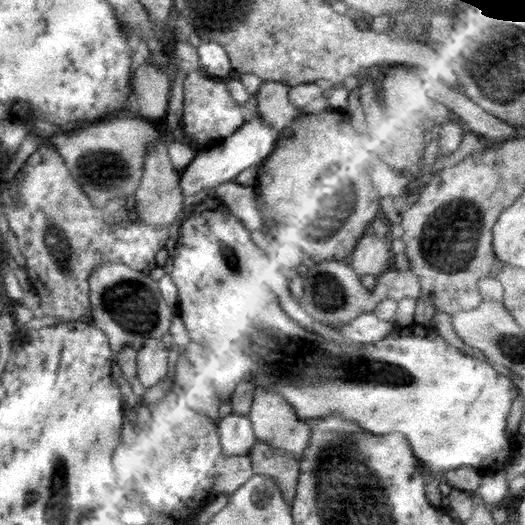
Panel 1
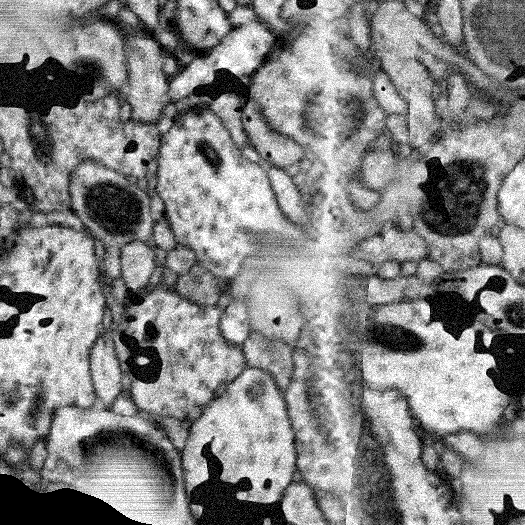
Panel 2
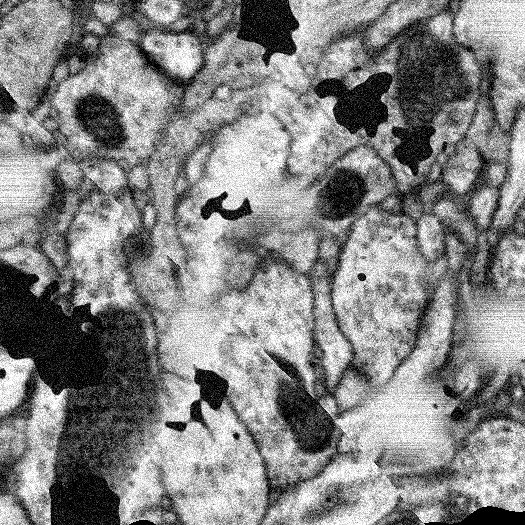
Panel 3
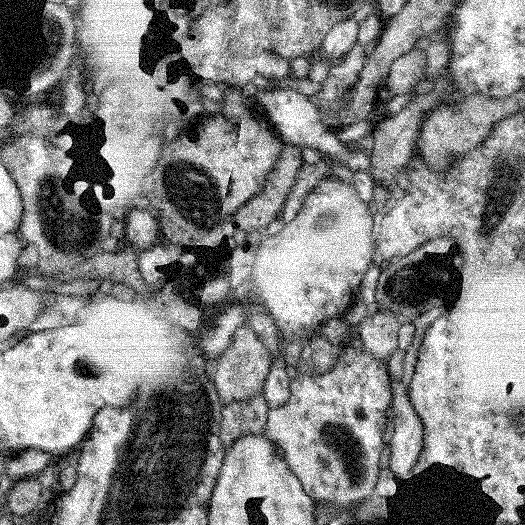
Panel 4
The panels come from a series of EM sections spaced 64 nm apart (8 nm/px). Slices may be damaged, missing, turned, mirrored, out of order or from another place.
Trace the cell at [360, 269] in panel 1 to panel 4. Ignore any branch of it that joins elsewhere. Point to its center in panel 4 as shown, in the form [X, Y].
[144, 229]

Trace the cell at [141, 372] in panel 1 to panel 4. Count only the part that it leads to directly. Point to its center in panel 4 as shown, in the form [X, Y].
[380, 331]

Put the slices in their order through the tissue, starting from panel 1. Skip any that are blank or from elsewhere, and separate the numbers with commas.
1, 2, 4, 3

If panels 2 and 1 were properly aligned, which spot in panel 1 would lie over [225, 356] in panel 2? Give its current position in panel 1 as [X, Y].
[230, 462]

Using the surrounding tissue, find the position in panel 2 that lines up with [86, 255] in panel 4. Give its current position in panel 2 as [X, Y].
[434, 235]

